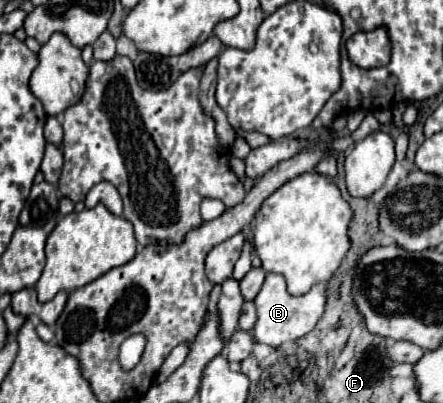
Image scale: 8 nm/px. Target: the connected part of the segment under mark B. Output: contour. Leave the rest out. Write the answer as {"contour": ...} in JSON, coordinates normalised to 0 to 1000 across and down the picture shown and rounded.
{"contour":[[[605,677],[587,727],[573,742],[573,757],[582,772],[582,797],[573,811],[578,846],[609,856],[619,866],[628,866],[641,851],[664,851],[668,841],[677,841],[682,831],[691,831],[695,821],[704,821],[713,811],[718,792],[731,777],[731,747],[736,747],[736,707],[709,707],[709,717],[700,717],[700,727],[691,727],[682,737],[664,737],[646,722],[646,697],[637,682]]]}

